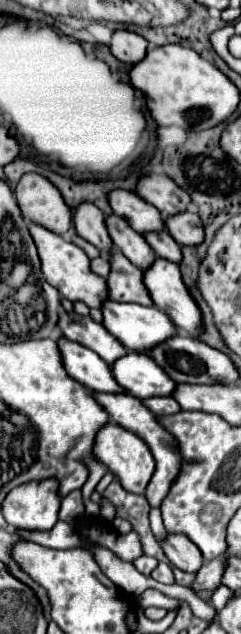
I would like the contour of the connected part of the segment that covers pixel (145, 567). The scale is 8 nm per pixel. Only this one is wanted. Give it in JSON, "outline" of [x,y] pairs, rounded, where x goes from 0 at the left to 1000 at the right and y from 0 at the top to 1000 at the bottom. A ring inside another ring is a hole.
{"outline":[[[573,877],[573,880],[564,880],[548,890],[564,893],[564,899],[573,899],[573,902],[589,902],[589,905],[622,909],[622,902],[631,902],[631,899],[656,893],[656,883],[614,880],[614,877]]]}

